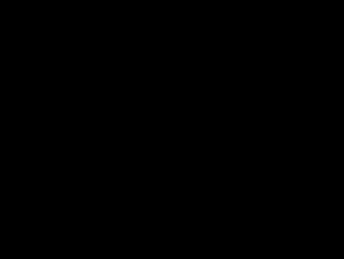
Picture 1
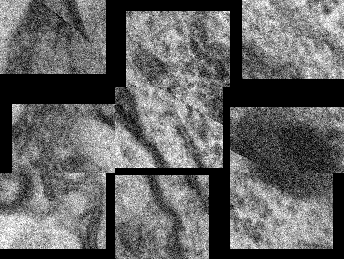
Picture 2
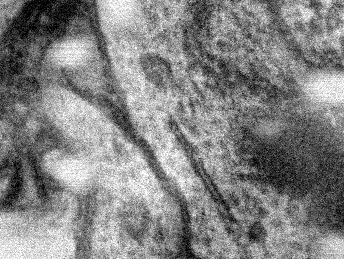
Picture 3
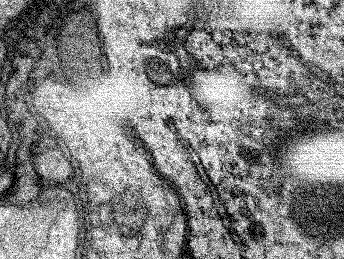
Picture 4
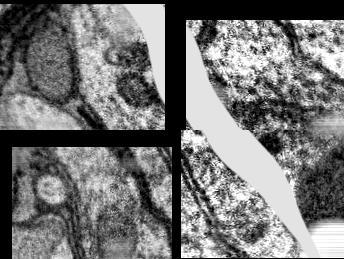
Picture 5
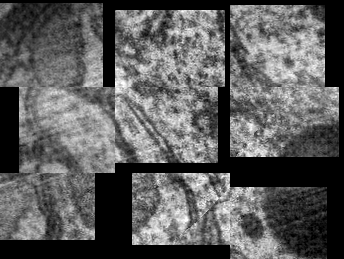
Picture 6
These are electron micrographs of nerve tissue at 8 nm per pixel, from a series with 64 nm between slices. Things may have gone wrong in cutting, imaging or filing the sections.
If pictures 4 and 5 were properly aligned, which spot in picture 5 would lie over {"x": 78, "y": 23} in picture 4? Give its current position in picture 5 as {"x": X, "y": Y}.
{"x": 47, "y": 42}

